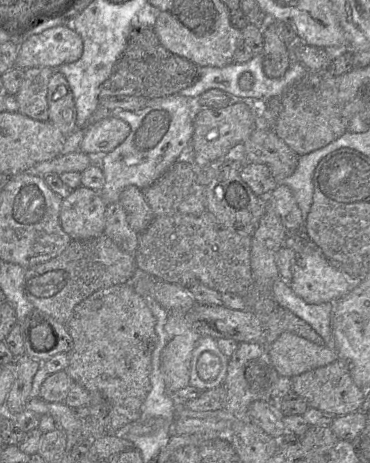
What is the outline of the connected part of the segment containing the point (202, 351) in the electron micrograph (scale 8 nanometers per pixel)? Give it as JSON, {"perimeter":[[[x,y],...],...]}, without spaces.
{"perimeter":[[[201,336],[192,352],[189,385],[200,391],[221,386],[229,361],[230,357],[220,351],[215,338]]]}

